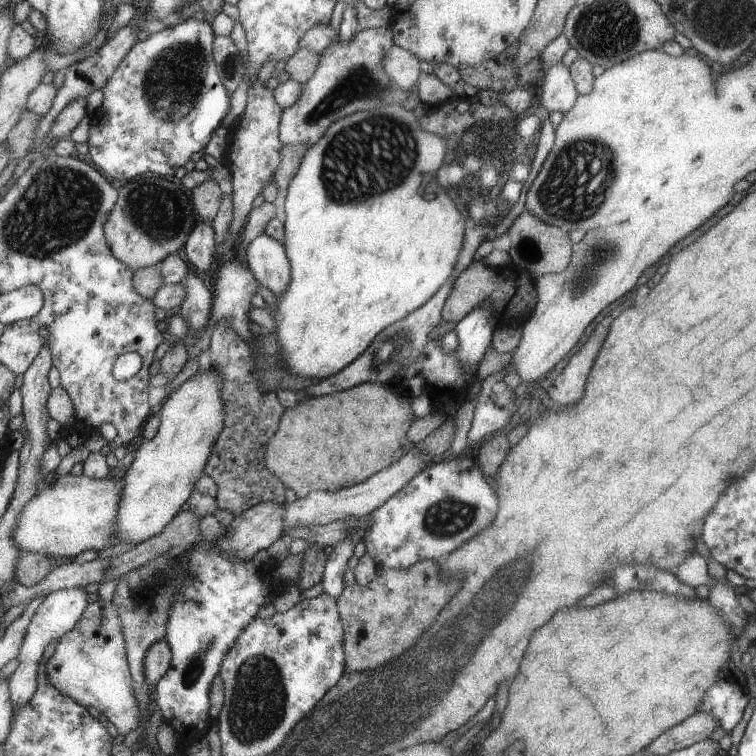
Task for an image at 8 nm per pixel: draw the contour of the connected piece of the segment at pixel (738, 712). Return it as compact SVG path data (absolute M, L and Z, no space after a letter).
M722 678L712 684L704 692L700 706L696 708L699 712L711 714L723 730L731 730L739 718L743 716L747 696L741 692L741 685L737 680L729 682Z

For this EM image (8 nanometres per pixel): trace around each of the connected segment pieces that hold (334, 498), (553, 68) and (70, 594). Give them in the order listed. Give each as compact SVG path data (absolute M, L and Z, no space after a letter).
M415 445L407 455L401 456L395 463L377 471L375 475L369 476L368 479L352 487L340 488L339 491L333 492L313 491L307 496L298 497L285 507L284 526L281 527L281 533L289 530L289 528L326 525L333 521L341 521L347 516L355 516L357 518L366 516L371 510L383 504L390 496L393 496L397 490L403 488L407 482L427 465L427 460L423 458L423 452Z
M561 61L551 64L543 79L538 81L541 88L539 94L539 104L547 110L548 113L560 112L565 114L578 97L578 92L574 87L571 76L569 76L569 69L565 68Z
M75 586L73 588L63 588L50 592L43 598L43 602L37 606L35 614L31 616L31 620L27 624L21 648L17 652L17 667L7 679L12 712L15 712L19 706L27 704L29 698L31 698L31 694L35 692L35 688L37 688L37 666L40 662L40 656L43 650L45 650L45 646L49 642L53 642L53 640L59 640L65 632L71 630L87 605L87 593L81 586Z

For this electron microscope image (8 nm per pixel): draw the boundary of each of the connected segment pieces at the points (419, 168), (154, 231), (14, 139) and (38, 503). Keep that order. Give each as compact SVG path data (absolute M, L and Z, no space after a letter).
M380 104L373 109L361 110L343 116L343 118L332 123L324 132L324 135L316 143L310 145L309 150L303 154L299 170L289 180L283 198L282 219L284 221L285 240L283 240L282 245L287 260L289 260L289 284L281 294L275 295L273 310L270 310L267 305L265 306L270 312L271 318L273 318L273 324L275 324L275 338L277 338L279 354L281 354L281 358L285 362L287 372L295 374L295 376L319 378L319 380L334 375L345 365L353 362L369 346L369 342L377 336L378 332L381 332L390 324L402 320L404 316L427 302L439 290L439 286L449 278L449 274L453 272L453 264L457 262L457 256L461 252L463 218L459 216L457 208L453 206L453 202L447 196L443 196L443 194L437 196L437 192L441 192L442 182L437 182L433 186L432 189L434 189L435 193L433 200L425 200L419 194L419 186L423 182L423 176L429 174L429 172L439 170L441 164L443 164L443 156L445 156L443 138L439 138L437 134L423 132L419 128L419 124L417 124L413 110L406 110L401 105L393 104Z
M138 176L119 188L119 196L104 224L104 237L113 256L135 272L138 268L154 266L167 255L181 255L189 232L197 226L193 212L193 195L174 178Z
M25 109L21 112L17 124L11 128L11 132L6 136L11 159L19 160L31 150L33 132L35 132L35 126L39 120L41 120L41 116L37 116L32 111Z
M66 473L50 479L21 510L15 542L23 551L43 552L59 561L73 560L84 550L103 550L114 542L115 514L121 495L120 482L113 478L93 480Z

